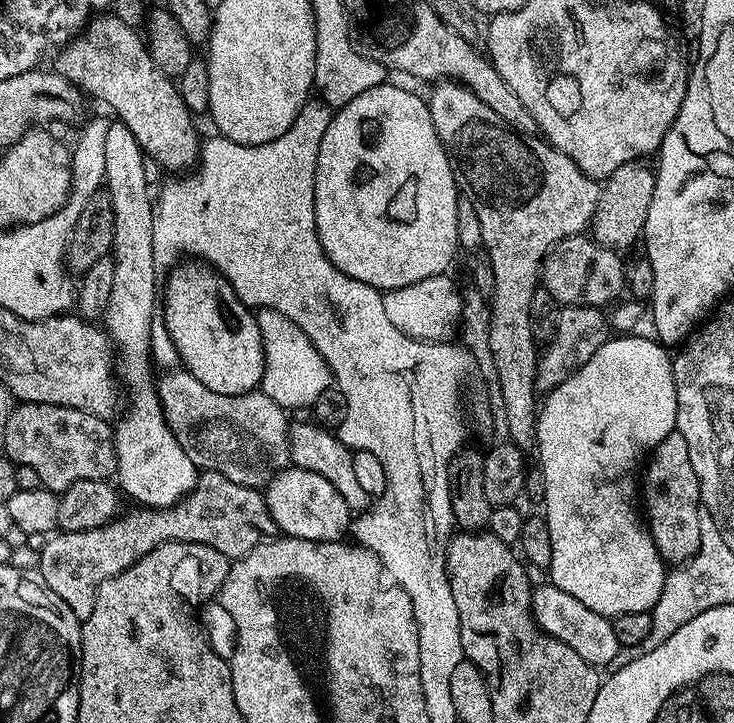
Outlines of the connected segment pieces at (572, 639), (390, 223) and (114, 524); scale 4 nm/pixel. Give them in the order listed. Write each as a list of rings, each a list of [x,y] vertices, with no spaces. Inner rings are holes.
[[[545,582],[533,591],[532,615],[535,616],[536,624],[542,632],[570,646],[574,654],[578,654],[578,658],[582,658],[590,665],[611,665],[622,647],[620,636],[612,625],[615,623],[609,617],[590,610],[590,606],[582,606],[578,598],[566,594],[566,590],[562,590],[554,583]]]
[[[385,82],[335,109],[316,163],[314,206],[322,250],[342,274],[381,290],[445,275],[456,256],[456,248],[461,247],[460,199],[452,162],[438,138],[425,97]]]
[[[117,515],[94,530],[60,530],[45,540],[48,541],[40,552],[38,565],[40,577],[54,590],[54,594],[58,594],[58,598],[62,598],[62,602],[66,602],[66,606],[70,606],[70,610],[74,610],[77,620],[82,622],[90,618],[102,582],[128,568],[124,564],[124,515]]]

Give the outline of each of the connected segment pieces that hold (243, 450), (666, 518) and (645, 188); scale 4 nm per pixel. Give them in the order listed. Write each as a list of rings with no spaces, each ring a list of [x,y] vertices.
[[[168,370],[163,375],[160,384],[158,380],[158,391],[164,416],[178,442],[197,465],[221,472],[239,484],[251,485],[264,460],[276,460],[284,451],[289,451],[289,413],[279,399],[272,397],[271,400],[264,390],[237,396],[218,394],[202,386],[187,370]]]
[[[678,431],[670,433],[650,453],[650,459],[642,472],[642,508],[659,556],[667,565],[686,565],[700,545],[698,518],[702,511],[702,501],[698,474],[694,474],[694,462],[690,462],[690,446],[686,446],[686,438],[682,438]]]
[[[647,163],[622,168],[603,181],[596,216],[590,225],[594,240],[606,248],[623,250],[639,241],[644,235],[646,220],[650,214],[650,204],[656,190],[656,172],[647,168]]]

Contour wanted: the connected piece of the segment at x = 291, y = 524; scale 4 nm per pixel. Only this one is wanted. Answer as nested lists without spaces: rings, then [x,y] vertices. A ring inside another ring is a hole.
[[[293,465],[276,473],[264,488],[267,509],[270,510],[277,529],[283,535],[306,538],[314,542],[341,539],[349,531],[354,519],[353,509],[328,479],[304,465]]]

